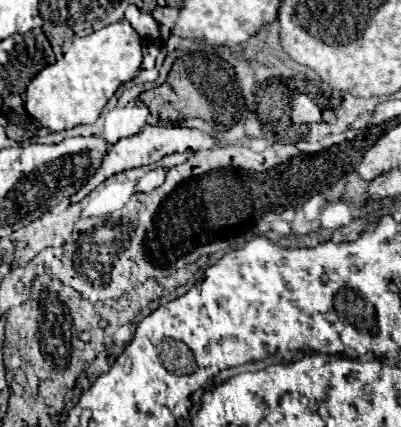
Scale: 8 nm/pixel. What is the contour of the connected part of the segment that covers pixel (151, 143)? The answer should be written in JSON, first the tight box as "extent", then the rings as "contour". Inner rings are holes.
{"extent":[72,125,218,201],"contour":[[[146,125],[146,129],[142,129],[140,133],[136,133],[132,137],[120,139],[112,147],[112,151],[108,151],[108,155],[104,157],[104,163],[100,165],[100,171],[96,171],[96,175],[92,175],[92,179],[72,197],[72,201],[80,201],[94,187],[98,187],[104,179],[112,177],[114,173],[156,163],[164,155],[170,155],[170,153],[184,153],[188,149],[210,149],[210,147],[216,147],[216,145],[218,145],[218,139],[212,137],[212,135],[208,135],[206,131],[200,131],[200,129],[190,129],[190,127],[180,127],[180,125],[170,125],[170,127],[164,127],[164,125]]]}

